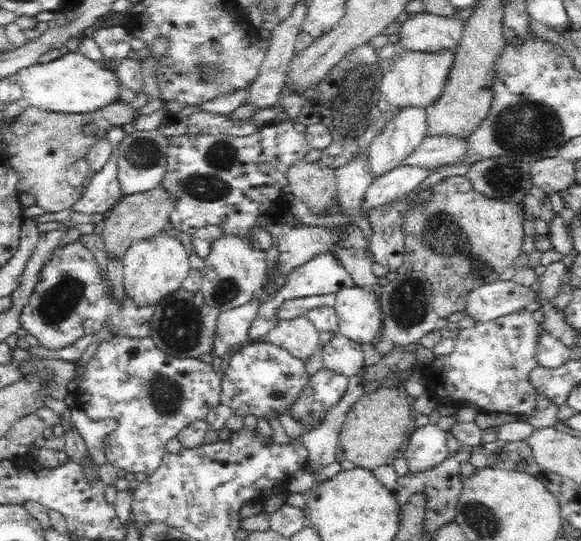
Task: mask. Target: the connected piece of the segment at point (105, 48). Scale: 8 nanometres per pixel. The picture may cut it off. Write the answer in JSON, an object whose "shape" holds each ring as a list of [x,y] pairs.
{"shape":[[[102,25],[94,32],[92,39],[98,44],[104,57],[116,62],[127,57],[129,51],[140,50],[146,46],[142,39],[132,37],[126,27],[120,25]]]}

